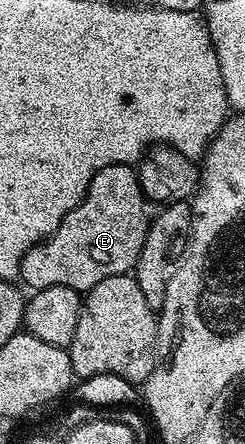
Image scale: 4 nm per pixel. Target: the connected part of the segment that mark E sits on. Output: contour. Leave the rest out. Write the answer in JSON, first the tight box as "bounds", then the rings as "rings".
{"bounds":[19,163,149,293],"rings":[[[114,163],[101,169],[93,177],[85,197],[65,216],[51,238],[25,253],[19,266],[19,279],[27,282],[32,292],[65,285],[86,293],[97,281],[105,281],[105,277],[134,272],[149,226],[146,206],[134,166]]]}

